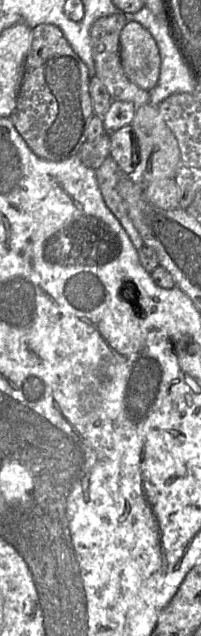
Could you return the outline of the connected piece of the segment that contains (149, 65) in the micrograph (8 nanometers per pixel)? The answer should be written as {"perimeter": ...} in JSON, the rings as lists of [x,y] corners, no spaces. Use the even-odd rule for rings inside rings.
{"perimeter":[[[128,17],[119,43],[125,75],[138,87],[150,91],[157,84],[160,73],[160,55],[155,40],[141,24]]]}

